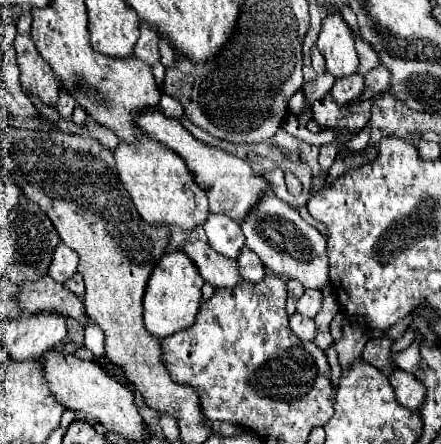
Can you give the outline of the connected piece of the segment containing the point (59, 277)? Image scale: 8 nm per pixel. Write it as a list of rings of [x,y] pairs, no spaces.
[[[60,242],[58,248],[56,248],[56,252],[54,252],[54,260],[50,264],[48,274],[56,282],[64,284],[68,278],[72,278],[76,274],[76,268],[78,268],[78,252]]]

